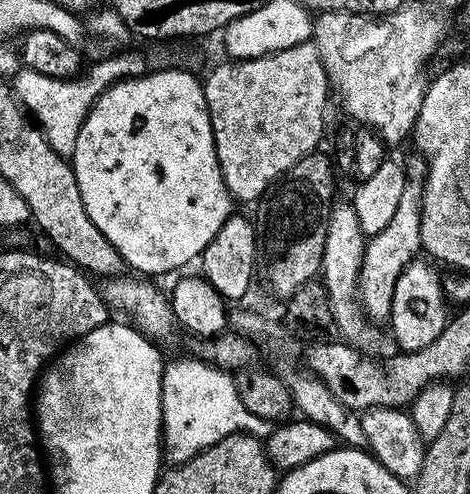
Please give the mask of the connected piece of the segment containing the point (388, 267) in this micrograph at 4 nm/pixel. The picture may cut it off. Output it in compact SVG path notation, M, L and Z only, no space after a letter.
M420 164L405 165L406 183L403 196L399 198L399 208L383 231L365 242L365 254L359 278L359 300L365 316L374 322L388 322L391 301L395 295L395 283L399 275L422 252L421 247L421 200L423 199L423 169Z

